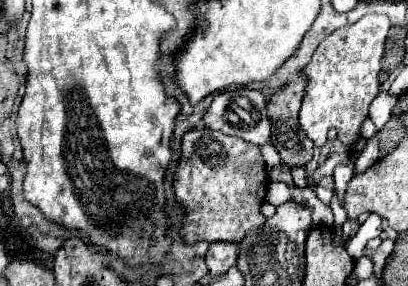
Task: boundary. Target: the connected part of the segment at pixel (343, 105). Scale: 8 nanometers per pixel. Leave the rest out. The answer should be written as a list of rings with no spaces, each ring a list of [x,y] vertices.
[[[362,16],[358,22],[326,36],[314,52],[312,60],[304,66],[306,88],[300,108],[300,128],[308,134],[316,148],[324,148],[330,128],[336,128],[338,140],[348,150],[354,148],[360,140],[362,122],[368,118],[368,106],[380,90],[378,74],[388,30],[388,16]]]

